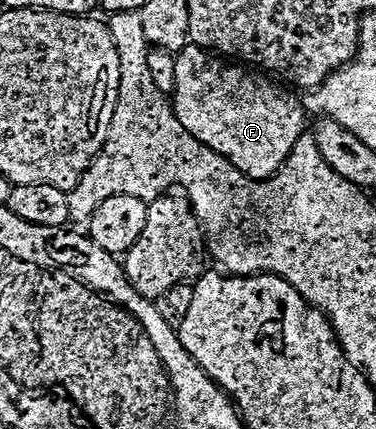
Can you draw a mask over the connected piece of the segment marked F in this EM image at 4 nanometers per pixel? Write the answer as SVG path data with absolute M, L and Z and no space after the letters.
M184 46L175 54L175 62L173 109L179 123L252 180L266 180L278 172L305 132L300 95L266 73L224 60L200 46Z

